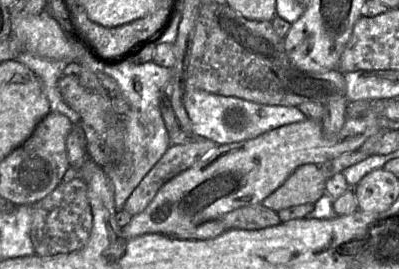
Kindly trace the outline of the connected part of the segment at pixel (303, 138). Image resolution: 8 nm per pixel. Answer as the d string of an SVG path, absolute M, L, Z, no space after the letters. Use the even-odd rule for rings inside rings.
M366 114L359 118L346 118L333 139L324 137L320 122L305 119L253 139L218 145L208 156L165 183L149 205L120 228L120 235L125 239L151 233L174 235L219 219L239 207L260 204L298 167L310 163L321 166L331 158L361 147L370 136L383 130L379 117L378 114Z

